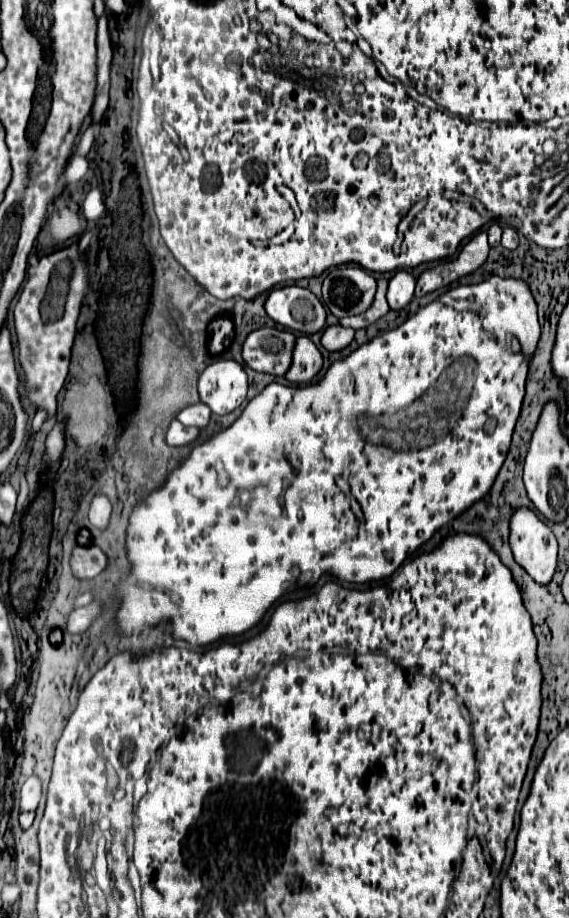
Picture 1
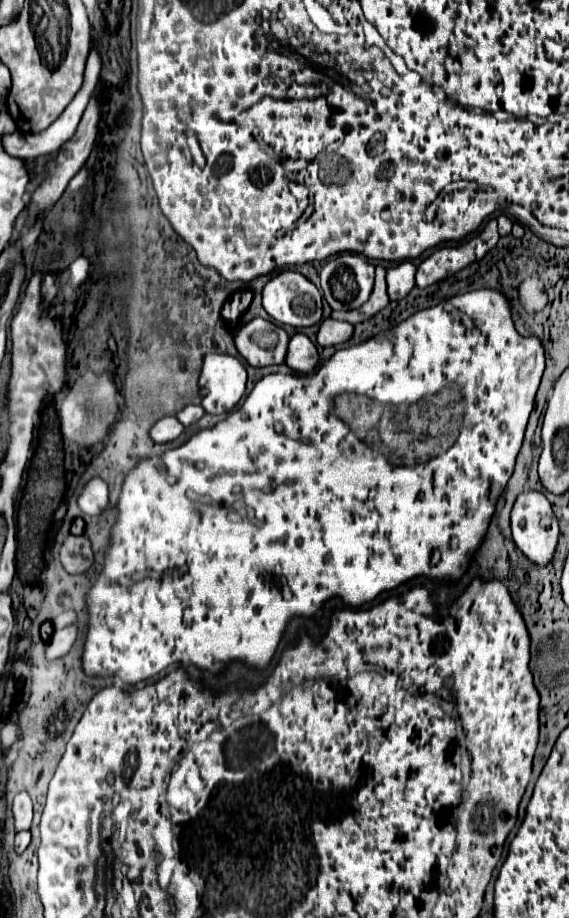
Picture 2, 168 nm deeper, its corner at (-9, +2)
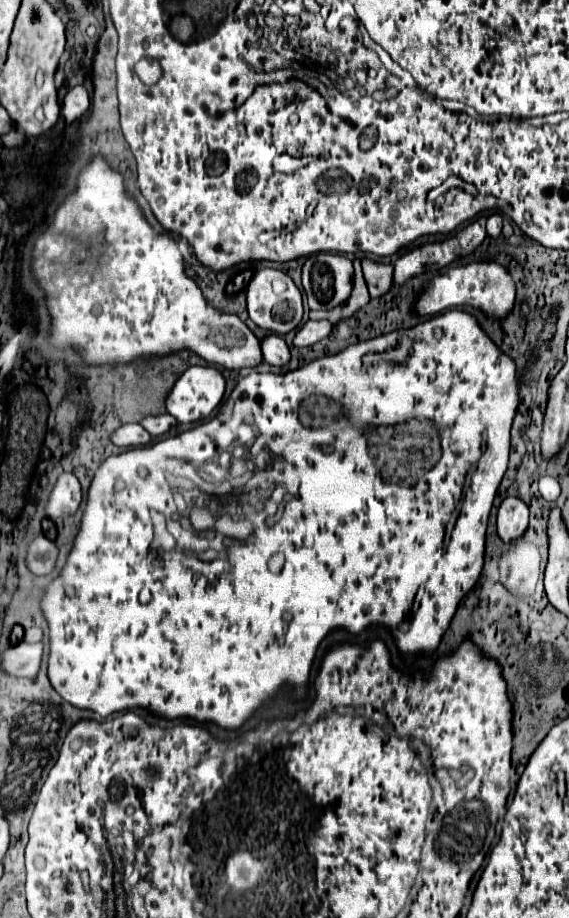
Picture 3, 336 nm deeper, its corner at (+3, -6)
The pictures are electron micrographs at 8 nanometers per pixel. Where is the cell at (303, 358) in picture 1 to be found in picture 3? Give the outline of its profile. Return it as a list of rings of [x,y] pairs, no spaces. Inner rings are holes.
[[[269,335],[261,341],[261,349],[263,349],[263,359],[269,363],[269,365],[275,365],[275,367],[283,367],[289,363],[291,359],[291,353],[289,353],[289,347],[287,343],[279,337],[279,335]]]

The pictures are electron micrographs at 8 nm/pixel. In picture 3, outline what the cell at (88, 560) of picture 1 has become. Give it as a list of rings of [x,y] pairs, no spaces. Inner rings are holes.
[[[37,537],[27,551],[27,565],[35,575],[49,575],[55,569],[59,549],[53,541]]]

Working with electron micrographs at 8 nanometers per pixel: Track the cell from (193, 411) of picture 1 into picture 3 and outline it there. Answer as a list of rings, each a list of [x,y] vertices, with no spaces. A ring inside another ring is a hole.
[[[169,413],[165,415],[155,415],[155,417],[147,417],[141,421],[141,425],[153,435],[153,437],[159,437],[163,433],[167,433],[173,425],[177,425],[177,419],[173,419]]]

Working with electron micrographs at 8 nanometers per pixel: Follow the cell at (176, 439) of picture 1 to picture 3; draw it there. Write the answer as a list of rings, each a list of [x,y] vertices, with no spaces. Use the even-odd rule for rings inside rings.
[[[123,425],[113,433],[111,441],[119,447],[145,447],[151,443],[151,435],[141,425]]]

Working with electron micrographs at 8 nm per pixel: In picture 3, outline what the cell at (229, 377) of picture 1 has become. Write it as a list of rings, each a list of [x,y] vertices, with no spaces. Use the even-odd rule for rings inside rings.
[[[213,365],[189,367],[167,397],[167,413],[179,423],[207,419],[225,395],[225,377]]]

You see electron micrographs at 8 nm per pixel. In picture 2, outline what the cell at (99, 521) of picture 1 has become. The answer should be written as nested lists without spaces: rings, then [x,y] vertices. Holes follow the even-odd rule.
[[[93,477],[77,497],[77,505],[87,515],[99,515],[109,501],[109,489],[107,483],[99,477]]]

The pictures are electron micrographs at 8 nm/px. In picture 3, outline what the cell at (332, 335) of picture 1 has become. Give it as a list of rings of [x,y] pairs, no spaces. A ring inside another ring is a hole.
[[[307,321],[295,335],[295,347],[311,347],[317,341],[329,337],[333,333],[333,325],[329,321]]]

